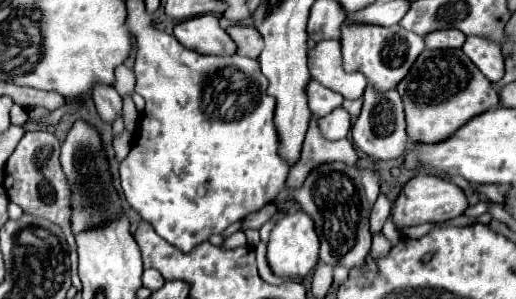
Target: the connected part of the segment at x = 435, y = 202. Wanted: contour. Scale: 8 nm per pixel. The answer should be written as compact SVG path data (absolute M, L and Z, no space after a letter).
M417 174L403 186L399 198L395 200L393 220L395 220L395 226L399 226L399 228L417 226L417 224L425 224L425 222L447 222L451 218L461 216L467 210L467 206L469 206L467 194L453 182L441 180L437 176Z

